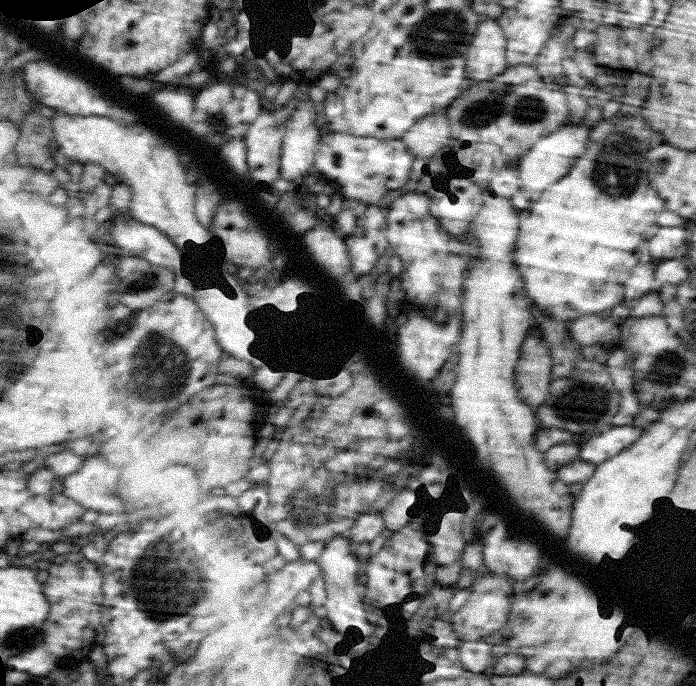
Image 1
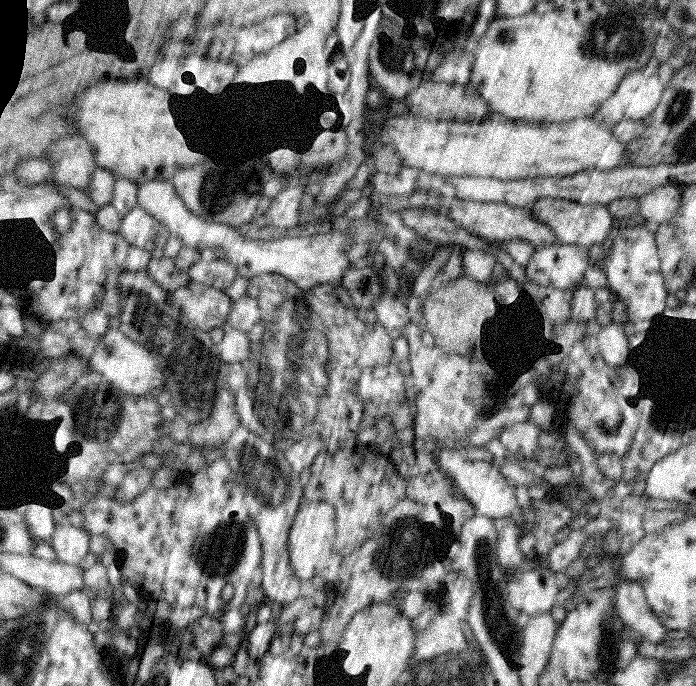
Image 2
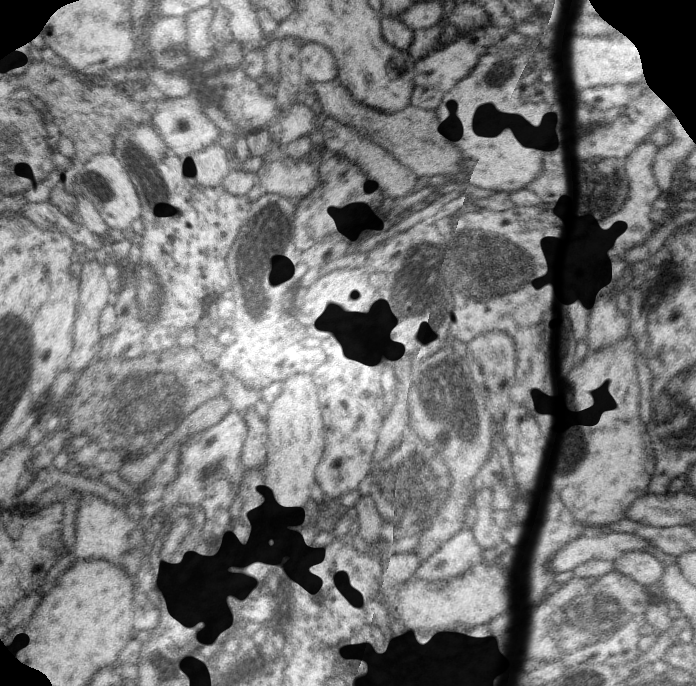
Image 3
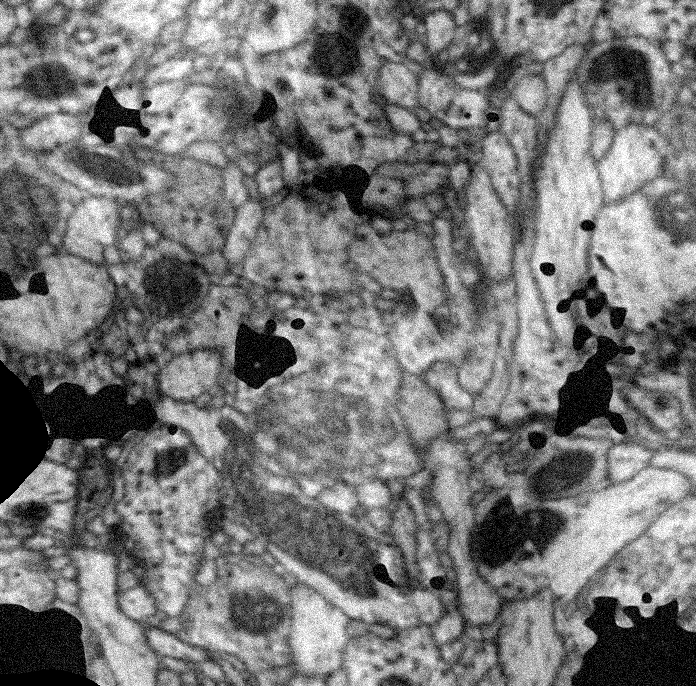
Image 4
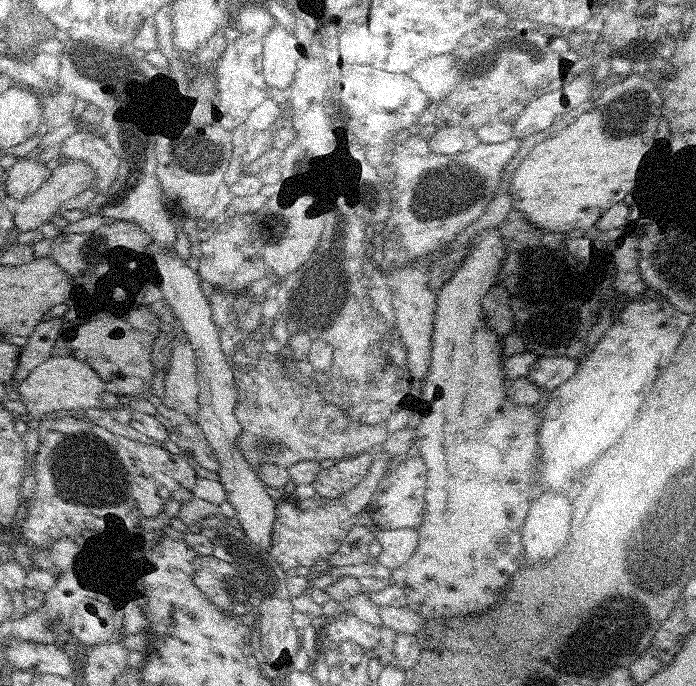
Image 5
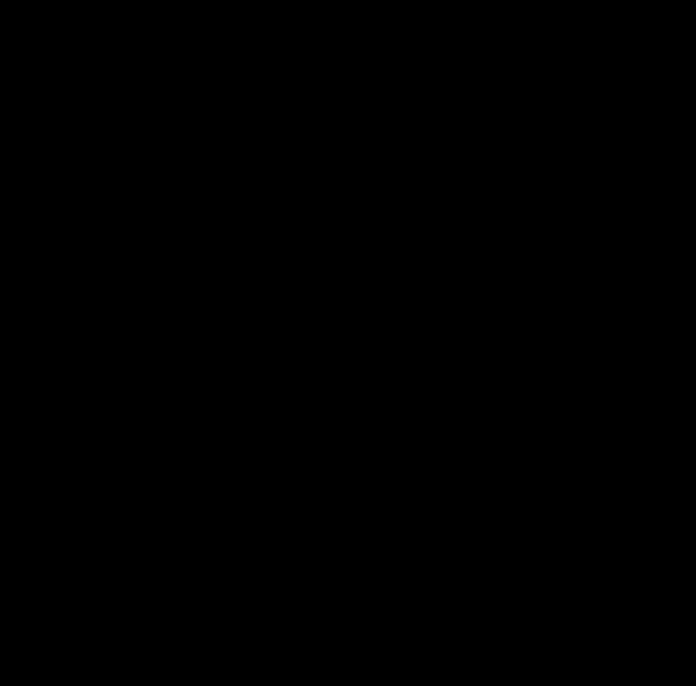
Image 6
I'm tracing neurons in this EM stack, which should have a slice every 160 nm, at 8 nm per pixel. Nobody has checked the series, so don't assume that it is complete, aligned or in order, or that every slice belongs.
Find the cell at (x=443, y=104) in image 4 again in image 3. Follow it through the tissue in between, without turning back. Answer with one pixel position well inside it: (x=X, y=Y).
(x=182, y=126)

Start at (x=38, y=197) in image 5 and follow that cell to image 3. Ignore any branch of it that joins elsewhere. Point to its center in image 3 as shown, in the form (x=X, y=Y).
(x=104, y=535)

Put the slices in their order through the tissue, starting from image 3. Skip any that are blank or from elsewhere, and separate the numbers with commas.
3, 4, 2, 1, 5

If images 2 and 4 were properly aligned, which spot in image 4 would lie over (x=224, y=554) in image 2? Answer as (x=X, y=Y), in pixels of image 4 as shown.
(x=165, y=471)

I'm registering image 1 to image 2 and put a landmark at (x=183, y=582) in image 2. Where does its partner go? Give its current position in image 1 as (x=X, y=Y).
(x=126, y=604)

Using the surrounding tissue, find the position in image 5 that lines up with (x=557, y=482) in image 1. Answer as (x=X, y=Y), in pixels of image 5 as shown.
(x=512, y=407)

